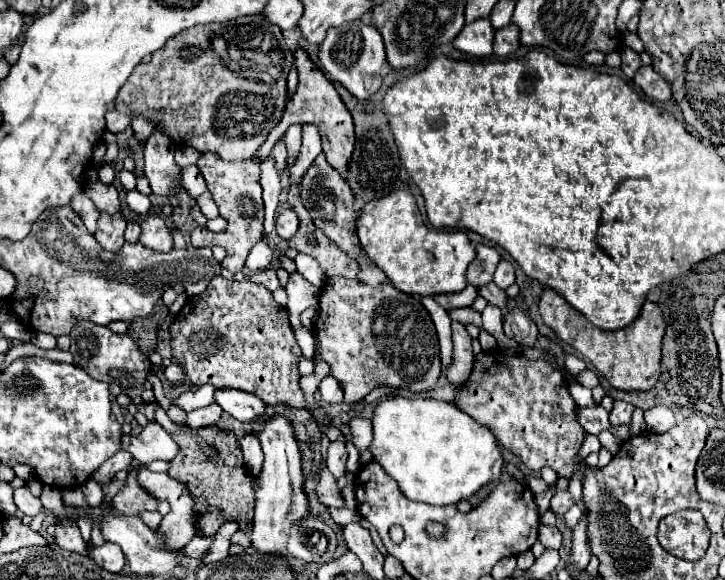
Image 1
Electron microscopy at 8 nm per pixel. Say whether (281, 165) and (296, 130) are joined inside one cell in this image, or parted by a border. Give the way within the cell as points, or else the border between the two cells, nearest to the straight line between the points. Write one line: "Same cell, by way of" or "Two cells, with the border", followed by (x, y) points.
Two cells, with the border (283, 140), (285, 146), (287, 147), (287, 162), (289, 166)

